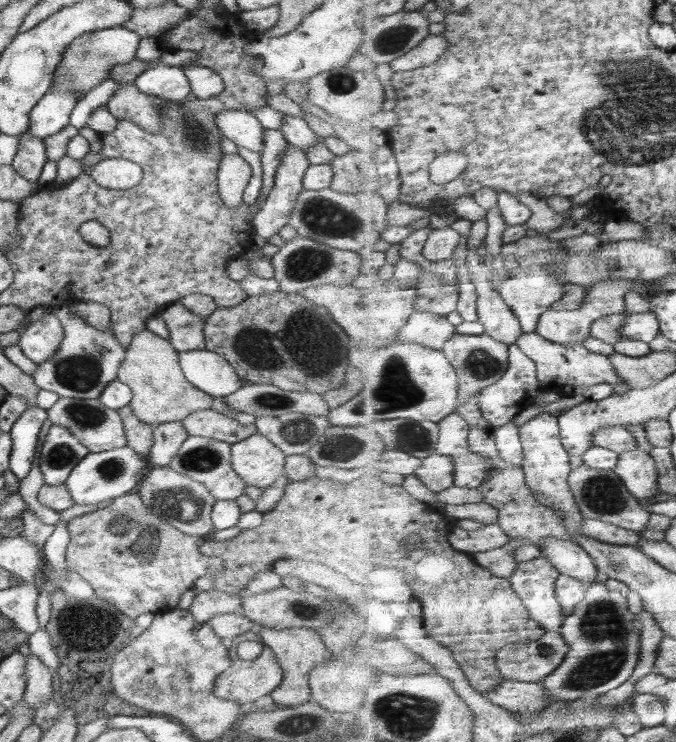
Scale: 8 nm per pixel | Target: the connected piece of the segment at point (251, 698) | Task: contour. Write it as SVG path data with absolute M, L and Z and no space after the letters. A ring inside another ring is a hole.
M249 631L236 638L227 641L229 648L229 658L231 659L231 669L227 674L218 677L215 680L213 694L217 698L223 700L232 700L236 704L243 705L245 703L251 705L258 699L262 699L264 695L270 695L271 692L282 682L283 673L277 664L275 655L269 647L264 646L264 650L256 660L241 660L237 656L237 647L245 641L261 641L260 635L256 631Z

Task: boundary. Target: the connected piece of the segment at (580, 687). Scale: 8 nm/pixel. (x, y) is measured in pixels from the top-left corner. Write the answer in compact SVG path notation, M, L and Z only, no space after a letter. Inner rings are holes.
M605 578L592 582L588 588L588 596L576 606L572 615L566 616L560 628L560 634L569 645L569 656L550 677L542 682L547 691L547 698L554 701L574 702L577 699L594 699L611 692L628 682L640 664L641 633L637 630L637 615L629 606L629 599L622 592L608 589Z

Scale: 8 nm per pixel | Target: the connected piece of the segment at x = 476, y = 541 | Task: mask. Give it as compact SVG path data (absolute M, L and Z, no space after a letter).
M492 523L476 531L468 531L457 526L451 536L451 543L460 551L471 554L486 552L506 546L511 538L498 523Z

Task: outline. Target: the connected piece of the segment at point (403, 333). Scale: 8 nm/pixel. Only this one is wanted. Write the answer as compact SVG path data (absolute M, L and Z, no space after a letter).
M418 311L398 332L397 340L443 349L446 343L457 335L457 332L457 327L448 320L446 315Z

